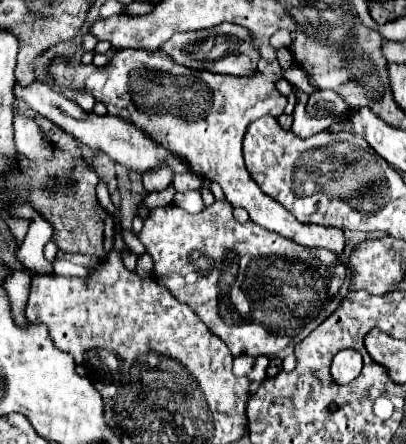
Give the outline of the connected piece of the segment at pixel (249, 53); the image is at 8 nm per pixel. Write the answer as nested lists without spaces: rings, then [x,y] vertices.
[[[223,22],[207,30],[177,32],[161,46],[161,50],[173,56],[173,60],[177,60],[179,64],[185,64],[187,68],[209,70],[217,74],[233,74],[233,76],[253,76],[257,72],[257,62],[261,60],[261,54],[253,44],[251,32],[231,22]]]

